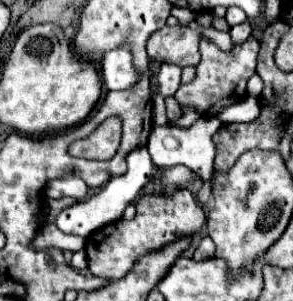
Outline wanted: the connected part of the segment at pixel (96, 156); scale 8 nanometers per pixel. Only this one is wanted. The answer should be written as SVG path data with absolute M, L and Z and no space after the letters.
M112 116L92 132L92 136L84 140L76 140L74 144L68 146L68 152L76 158L86 158L86 160L110 160L122 138L122 120L118 116Z

